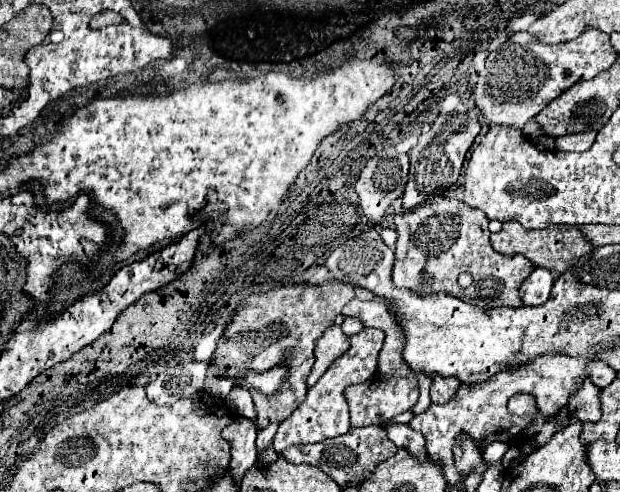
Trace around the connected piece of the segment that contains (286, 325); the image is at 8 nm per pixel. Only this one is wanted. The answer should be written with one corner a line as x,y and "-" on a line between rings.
327,280
321,284
287,284
273,290
257,292
245,296
237,302
233,318
227,324
223,336
217,342
211,366
217,368
221,378
237,378
241,372
267,372
275,366
285,364
287,376
275,396
265,396
249,384
239,384
249,390
257,410
257,426
265,428
271,422
283,422
293,410
291,402
303,402
307,394
305,380
313,368
313,346
321,334
333,326
335,318
341,314
341,308
355,296
351,284
339,280

